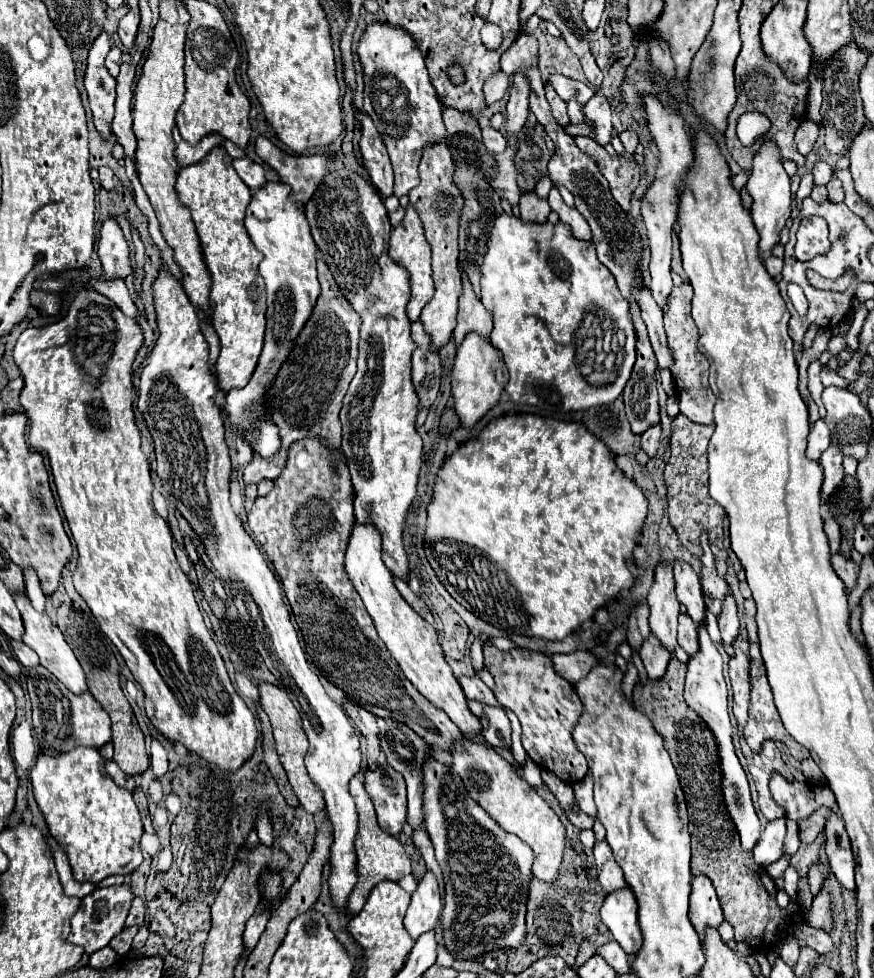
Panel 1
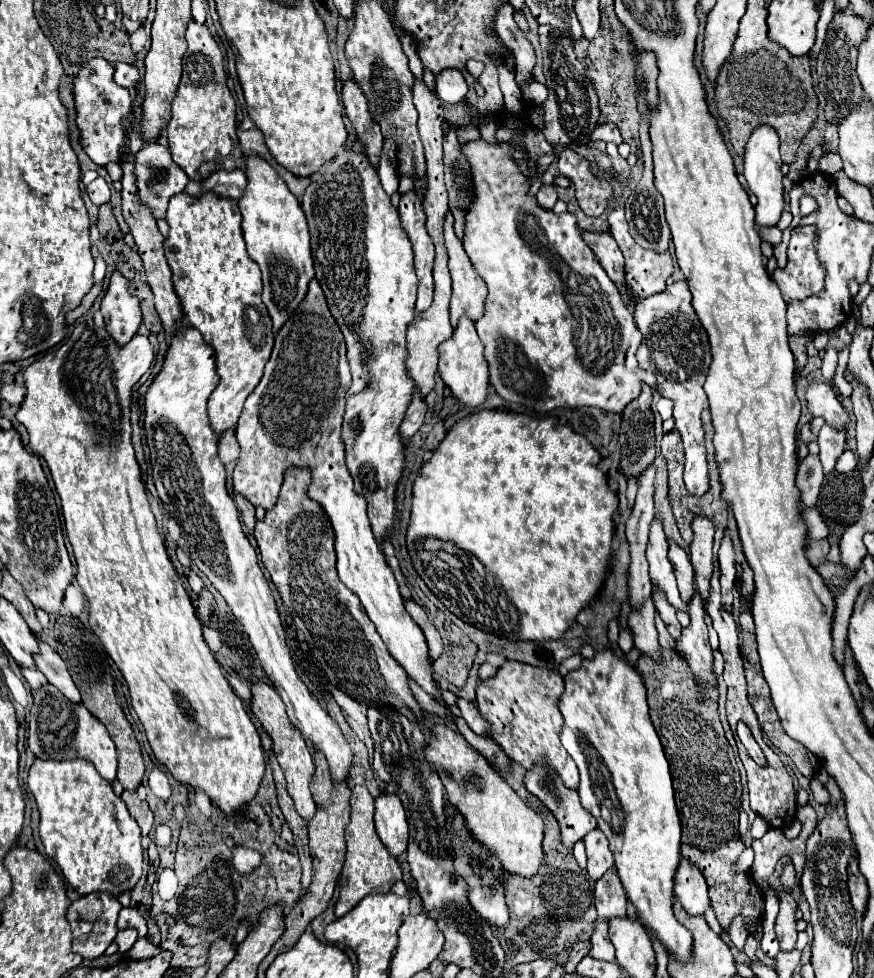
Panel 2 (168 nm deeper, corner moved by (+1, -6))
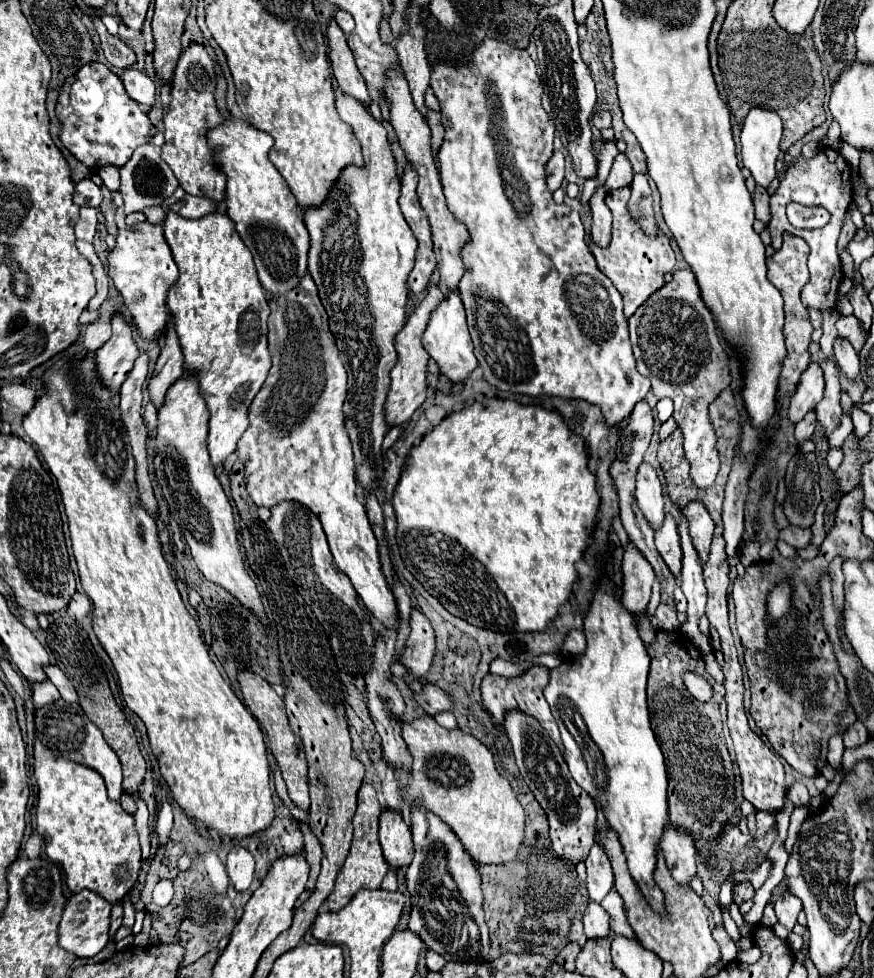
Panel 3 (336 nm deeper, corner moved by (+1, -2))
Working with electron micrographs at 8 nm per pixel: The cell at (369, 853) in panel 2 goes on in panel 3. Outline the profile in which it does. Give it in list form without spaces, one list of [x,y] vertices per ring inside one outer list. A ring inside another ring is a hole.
[[[362,784],[360,792],[358,792],[358,808],[356,808],[356,814],[352,818],[354,838],[352,838],[350,854],[348,854],[344,866],[340,868],[340,874],[336,878],[336,886],[334,886],[332,894],[326,898],[330,910],[342,910],[352,900],[352,896],[362,888],[368,888],[368,890],[378,890],[380,888],[380,882],[382,882],[384,874],[388,872],[388,864],[382,856],[382,848],[380,848],[380,842],[378,842],[378,818],[380,818],[380,814],[382,814],[382,806],[376,798],[374,786],[372,784]]]

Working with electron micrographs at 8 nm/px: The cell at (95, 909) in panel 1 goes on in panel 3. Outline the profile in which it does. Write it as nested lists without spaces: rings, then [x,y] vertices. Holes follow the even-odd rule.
[[[82,890],[74,894],[64,908],[60,928],[58,928],[58,940],[60,948],[76,954],[78,958],[92,958],[96,956],[108,942],[108,926],[110,926],[110,910],[112,904],[108,904],[104,898],[90,890]]]

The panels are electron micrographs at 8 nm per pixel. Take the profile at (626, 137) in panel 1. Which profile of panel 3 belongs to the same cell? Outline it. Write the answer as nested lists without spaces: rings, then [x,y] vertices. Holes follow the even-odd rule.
[[[596,110],[596,112],[592,114],[592,124],[594,124],[598,130],[602,130],[602,128],[610,128],[610,126],[612,126],[610,112],[606,112],[606,110]]]

